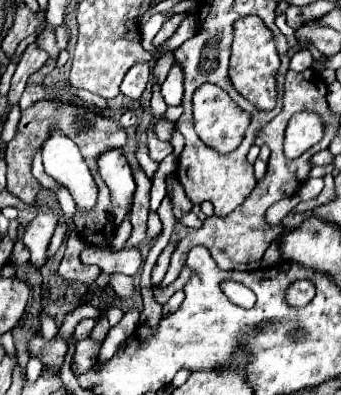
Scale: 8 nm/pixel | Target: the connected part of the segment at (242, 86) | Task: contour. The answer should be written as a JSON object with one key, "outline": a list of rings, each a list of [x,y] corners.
{"outline":[[[245,16],[235,22],[233,30],[233,54],[229,64],[229,78],[233,86],[239,90],[241,96],[245,96],[249,102],[253,102],[261,110],[275,108],[275,74],[279,70],[279,56],[275,52],[275,40],[273,34],[267,30],[261,18],[257,16]]]}

